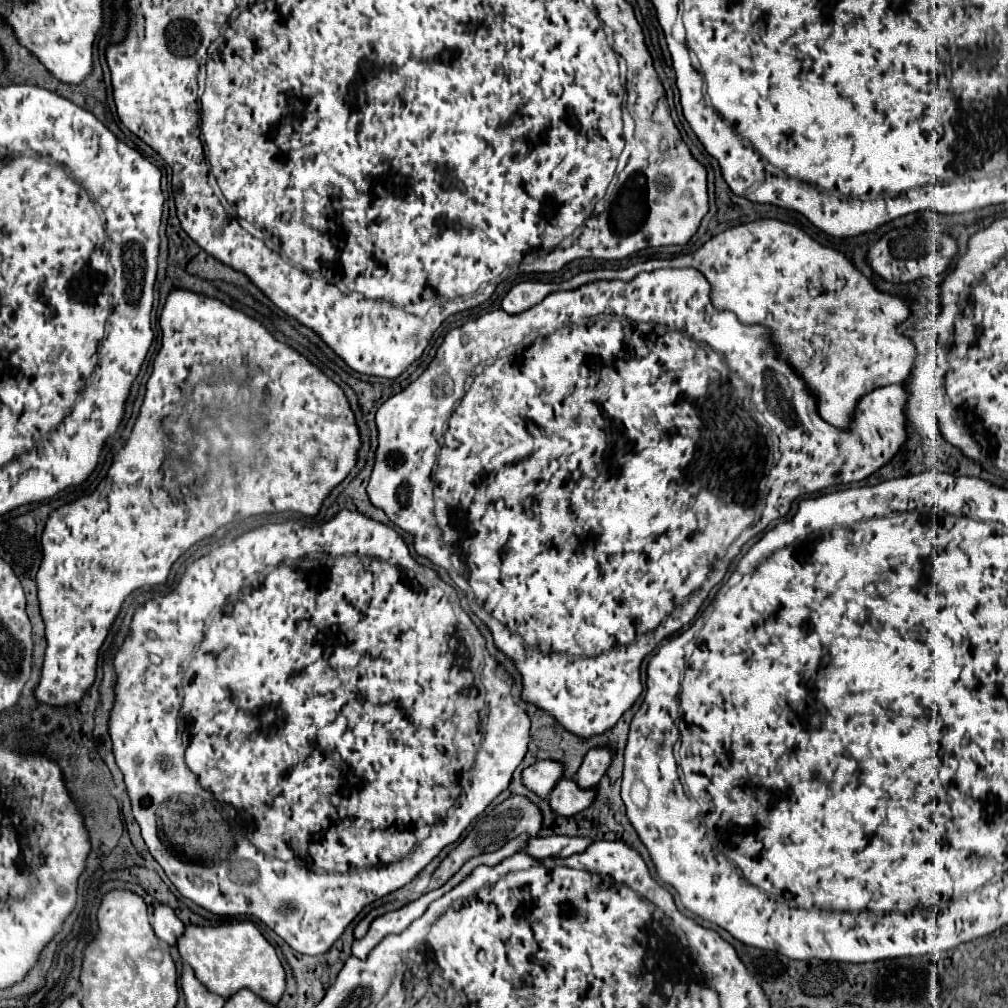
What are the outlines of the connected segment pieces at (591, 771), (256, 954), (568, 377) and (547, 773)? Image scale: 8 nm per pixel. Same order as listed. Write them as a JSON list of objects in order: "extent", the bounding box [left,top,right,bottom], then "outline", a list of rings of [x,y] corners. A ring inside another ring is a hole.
[{"extent":[575,750,611,790],"outline":[[[591,750],[587,752],[585,760],[583,760],[583,766],[579,768],[577,772],[577,778],[575,782],[579,784],[579,788],[583,790],[591,790],[599,784],[601,776],[605,774],[607,770],[607,764],[611,764],[611,756],[609,756],[609,750]]]},{"extent":[177,922,285,1004],"outline":[[[227,922],[227,924],[219,924],[219,926],[189,924],[189,926],[185,926],[183,936],[177,940],[177,950],[179,950],[181,958],[195,970],[195,976],[211,992],[215,992],[215,994],[219,994],[223,998],[229,998],[239,988],[249,988],[257,996],[265,998],[267,1002],[277,1004],[281,994],[283,994],[283,990],[285,990],[285,972],[283,972],[281,960],[277,958],[275,948],[263,938],[263,934],[251,922]]]},{"extent":[367,268,907,738],"outline":[[[665,268],[665,270],[655,270],[655,272],[643,272],[643,274],[639,274],[639,276],[635,276],[635,278],[633,278],[633,280],[631,280],[631,282],[621,282],[621,280],[599,280],[599,282],[589,282],[589,284],[583,284],[583,286],[579,286],[579,288],[577,288],[577,290],[567,290],[567,292],[553,292],[553,294],[549,294],[549,296],[547,296],[547,298],[545,298],[545,300],[543,300],[543,302],[541,302],[541,304],[539,304],[539,306],[533,306],[533,308],[531,308],[531,310],[525,310],[525,312],[523,312],[523,314],[513,314],[513,316],[511,316],[511,314],[507,314],[507,312],[503,312],[503,309],[501,309],[501,308],[499,308],[499,309],[497,309],[497,310],[493,310],[493,311],[492,311],[492,312],[487,312],[487,314],[485,314],[485,316],[481,316],[481,318],[477,318],[477,320],[471,320],[471,322],[467,322],[467,324],[463,324],[463,326],[459,326],[459,328],[455,328],[455,330],[451,330],[451,332],[449,332],[449,334],[447,334],[447,336],[445,336],[445,340],[443,340],[443,344],[441,344],[441,346],[439,346],[439,350],[437,350],[437,354],[435,354],[435,358],[433,358],[433,362],[431,362],[431,364],[429,364],[429,368],[427,368],[427,370],[425,370],[425,372],[423,372],[423,374],[421,374],[421,376],[419,376],[419,378],[417,378],[417,380],[415,380],[415,382],[413,382],[413,384],[409,384],[409,386],[407,386],[407,388],[405,388],[405,390],[401,390],[401,392],[399,392],[399,394],[395,394],[395,396],[391,396],[391,398],[389,398],[389,400],[387,400],[387,402],[385,402],[385,404],[383,404],[383,406],[381,406],[381,408],[379,408],[379,410],[377,410],[377,430],[379,430],[379,446],[377,446],[377,452],[375,452],[375,468],[373,468],[373,472],[371,472],[371,480],[369,480],[369,484],[367,484],[367,494],[369,494],[369,500],[371,500],[371,504],[373,504],[373,506],[375,506],[375,508],[381,508],[381,510],[383,510],[383,512],[385,512],[385,514],[387,514],[387,518],[389,518],[389,520],[391,520],[391,522],[393,522],[393,524],[395,524],[395,526],[399,526],[399,528],[401,528],[401,530],[403,530],[403,532],[409,532],[409,534],[411,534],[411,536],[413,536],[413,546],[415,546],[415,552],[417,552],[417,554],[419,554],[419,556],[423,556],[423,558],[427,558],[427,560],[429,560],[429,562],[433,562],[433,564],[435,564],[435,566],[441,566],[441,568],[445,568],[445,570],[447,570],[447,572],[449,572],[449,576],[450,576],[450,577],[452,577],[452,580],[453,580],[453,581],[454,581],[454,582],[455,582],[455,584],[456,584],[456,585],[457,585],[457,586],[458,586],[458,587],[459,587],[459,588],[460,588],[460,589],[462,589],[462,590],[463,590],[463,591],[464,591],[464,592],[465,592],[465,594],[466,594],[466,597],[467,597],[467,599],[468,599],[468,604],[469,604],[469,610],[471,610],[471,612],[473,612],[473,614],[475,614],[475,616],[477,616],[477,618],[481,618],[481,622],[483,622],[483,624],[485,624],[485,626],[487,626],[487,628],[489,628],[489,632],[491,632],[491,634],[493,634],[493,642],[495,642],[495,648],[497,648],[497,650],[501,650],[501,652],[503,652],[503,654],[505,654],[505,656],[507,656],[507,658],[509,658],[509,660],[513,660],[513,662],[515,662],[515,668],[517,668],[517,672],[519,672],[519,676],[521,676],[521,680],[523,680],[523,688],[521,688],[521,700],[523,700],[523,702],[527,702],[527,704],[533,704],[533,706],[537,706],[537,708],[539,708],[539,710],[543,710],[543,712],[547,712],[547,714],[549,714],[549,716],[553,716],[553,718],[555,718],[555,720],[557,720],[557,724],[559,724],[559,726],[563,726],[563,728],[565,728],[565,730],[567,730],[567,732],[571,732],[571,734],[575,734],[575,736],[579,736],[579,738],[593,738],[593,736],[599,736],[599,734],[605,734],[605,732],[607,732],[607,730],[611,730],[611,726],[615,726],[615,724],[617,724],[617,722],[619,722],[619,718],[621,718],[621,716],[623,716],[623,714],[625,714],[625,712],[627,712],[627,710],[629,710],[629,708],[631,708],[631,706],[633,706],[633,704],[635,704],[635,700],[637,700],[637,698],[639,698],[639,694],[641,694],[641,680],[639,680],[639,668],[641,668],[641,662],[643,662],[643,658],[645,658],[645,656],[647,656],[647,654],[651,654],[651,652],[653,652],[653,650],[655,650],[655,648],[657,648],[657,646],[659,646],[659,642],[661,642],[661,640],[665,640],[665,638],[667,638],[667,636],[671,636],[671,634],[675,634],[675,632],[679,632],[679,630],[681,630],[681,628],[683,628],[683,626],[687,626],[687,624],[689,624],[689,622],[691,622],[691,620],[693,620],[693,616],[695,616],[695,614],[697,614],[697,610],[699,610],[699,606],[697,606],[697,604],[689,604],[689,598],[691,598],[691,596],[693,596],[693,594],[695,594],[695,592],[697,592],[697,590],[701,590],[701,586],[703,586],[703,584],[705,584],[705,582],[707,582],[707,578],[709,578],[709,574],[711,574],[711,572],[713,572],[713,570],[715,570],[715,568],[717,568],[717,564],[719,564],[719,562],[721,562],[721,560],[723,560],[723,558],[725,558],[725,554],[727,554],[727,550],[729,550],[729,546],[731,546],[731,544],[733,544],[733,542],[735,542],[735,540],[737,540],[737,538],[739,538],[739,536],[741,536],[741,532],[745,532],[745,530],[747,530],[747,528],[751,528],[751,526],[753,526],[753,524],[755,524],[755,514],[757,514],[757,504],[759,504],[759,496],[761,496],[761,488],[759,488],[759,482],[757,482],[757,472],[755,472],[755,470],[753,470],[753,456],[755,456],[755,440],[767,440],[767,432],[765,432],[765,430],[771,430],[771,434],[773,434],[773,440],[777,440],[777,448],[779,448],[779,458],[777,458],[777,462],[775,462],[775,466],[773,466],[773,468],[771,468],[771,470],[769,470],[769,480],[767,480],[767,486],[769,486],[769,490],[771,490],[771,494],[769,494],[769,496],[765,496],[765,506],[763,506],[763,510],[761,510],[761,518],[759,518],[759,522],[757,522],[757,524],[759,524],[759,532],[763,532],[763,530],[765,530],[765,526],[767,526],[767,524],[769,524],[769,522],[771,522],[771,520],[777,520],[777,518],[783,518],[783,516],[785,516],[785,514],[787,514],[787,512],[789,512],[789,508],[791,508],[791,504],[793,504],[793,500],[795,500],[795,498],[799,498],[799,496],[807,496],[807,494],[815,494],[815,492],[821,492],[821,490],[825,490],[825,488],[827,488],[827,486],[825,486],[825,484],[827,484],[827,480],[829,480],[829,478],[833,478],[833,476],[835,476],[835,478],[837,478],[837,480],[839,480],[839,482],[841,482],[841,484],[849,484],[849,482],[859,482],[859,480],[863,480],[863,478],[867,478],[867,476],[871,476],[871,474],[873,474],[873,472],[875,472],[875,470],[879,470],[879,468],[881,468],[881,466],[883,466],[883,464],[887,464],[887,462],[889,462],[889,460],[891,460],[891,458],[893,458],[893,456],[895,456],[895,452],[897,452],[897,450],[899,450],[899,446],[901,446],[901,444],[903,444],[903,442],[905,442],[905,412],[903,412],[903,404],[905,404],[905,400],[907,400],[907,392],[905,392],[905,390],[903,390],[903,386],[901,386],[901,384],[889,384],[889,386],[881,386],[881,388],[877,388],[877,390],[873,390],[873,392],[869,392],[869,394],[865,394],[865,396],[863,396],[863,398],[861,398],[861,400],[859,400],[859,402],[857,402],[857,408],[855,408],[855,416],[853,416],[853,420],[851,420],[851,424],[849,424],[849,426],[847,426],[847,428],[845,428],[845,430],[839,430],[839,428],[835,428],[835,426],[831,426],[831,424],[827,424],[827,422],[825,422],[825,420],[823,420],[823,418],[821,418],[821,416],[819,416],[819,414],[817,414],[817,402],[815,402],[815,396],[813,396],[813,394],[811,394],[811,390],[809,390],[809,388],[807,388],[807,386],[805,386],[805,382],[803,382],[803,378],[801,378],[801,376],[799,376],[799,374],[797,374],[797,372],[795,372],[795,370],[793,370],[793,368],[791,368],[791,366],[789,366],[789,364],[787,364],[787,362],[785,362],[785,360],[783,360],[783,358],[781,358],[781,356],[779,356],[779,354],[777,354],[777,350],[775,350],[775,348],[773,348],[773,342],[771,342],[771,330],[767,330],[767,328],[765,328],[765,326],[745,326],[745,324],[741,324],[741,322],[739,322],[739,320],[737,320],[737,318],[735,318],[735,314],[731,314],[731,312],[729,312],[729,310],[715,310],[715,306],[713,306],[713,302],[711,302],[711,284],[709,284],[709,282],[707,282],[707,278],[703,278],[703,274],[699,274],[699,270],[695,270],[695,268],[673,268],[673,270],[671,270],[671,268]],[[485,356],[495,356],[495,358],[497,358],[497,360],[495,360],[495,362],[493,362],[493,364],[491,364],[491,365],[489,365],[489,366],[485,366],[485,368],[483,368],[483,374],[479,374],[479,375],[477,375],[477,376],[476,376],[476,377],[475,377],[475,378],[474,378],[474,381],[473,381],[473,383],[472,383],[472,385],[471,385],[471,387],[470,387],[470,388],[469,388],[469,390],[465,390],[465,380],[467,380],[467,370],[469,370],[469,372],[471,372],[471,370],[473,370],[473,368],[475,368],[475,366],[476,366],[476,368],[477,368],[477,364],[479,364],[479,362],[481,362],[481,358],[485,358]],[[731,372],[735,372],[735,374],[737,374],[737,378],[731,378]],[[449,556],[451,556],[451,558],[455,558],[455,560],[457,560],[457,566],[459,566],[459,568],[461,568],[461,570],[467,570],[467,574],[457,574],[457,573],[456,573],[456,571],[454,571],[454,569],[453,569],[453,567],[452,567],[452,564],[451,564],[451,562],[449,562]]]},{"extent":[521,760,563,798],"outline":[[[539,760],[533,766],[525,768],[521,776],[523,776],[525,788],[529,788],[533,794],[541,798],[547,798],[555,782],[561,778],[561,772],[563,772],[563,766],[559,766],[559,762]]]}]

